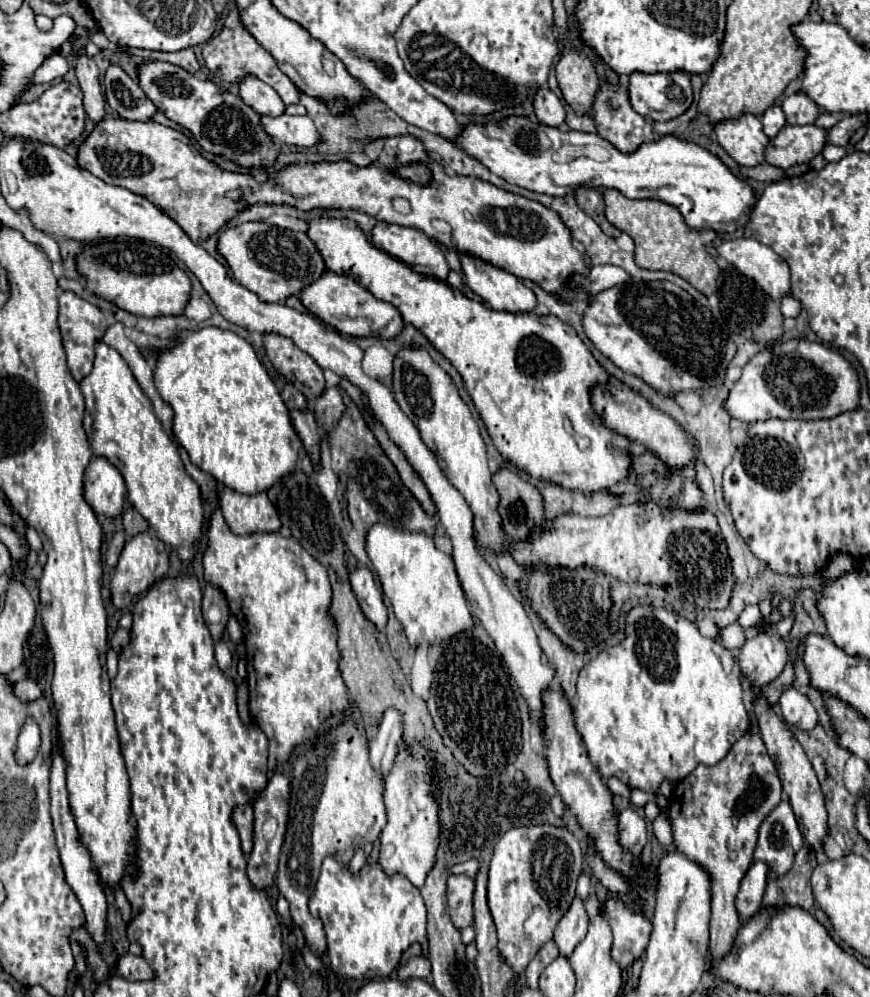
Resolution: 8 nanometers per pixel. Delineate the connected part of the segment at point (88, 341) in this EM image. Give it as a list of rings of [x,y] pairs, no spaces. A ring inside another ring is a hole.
[[[64,291],[58,301],[60,301],[60,311],[58,311],[60,333],[62,333],[62,341],[64,341],[64,351],[66,351],[66,357],[68,357],[68,367],[72,371],[74,379],[80,381],[92,369],[92,363],[94,363],[94,343],[104,337],[104,331],[108,327],[108,319],[96,305],[88,303],[86,299],[78,297],[72,291]]]

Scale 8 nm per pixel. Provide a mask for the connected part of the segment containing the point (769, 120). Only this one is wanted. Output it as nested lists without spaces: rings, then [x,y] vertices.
[[[776,105],[770,107],[762,117],[762,125],[764,125],[764,133],[770,139],[774,139],[780,133],[780,129],[786,125],[786,115],[784,115],[782,107],[776,107]]]

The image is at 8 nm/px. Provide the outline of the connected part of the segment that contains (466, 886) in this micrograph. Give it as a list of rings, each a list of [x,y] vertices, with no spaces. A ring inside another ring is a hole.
[[[466,875],[448,877],[448,907],[450,919],[456,929],[466,929],[474,923],[472,917],[472,897],[474,897],[474,879]]]

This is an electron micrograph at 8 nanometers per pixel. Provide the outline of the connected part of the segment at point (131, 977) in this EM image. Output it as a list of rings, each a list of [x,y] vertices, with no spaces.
[[[126,953],[122,961],[118,959],[118,975],[122,975],[128,981],[146,981],[152,979],[154,973],[144,957],[136,957],[132,953]]]

